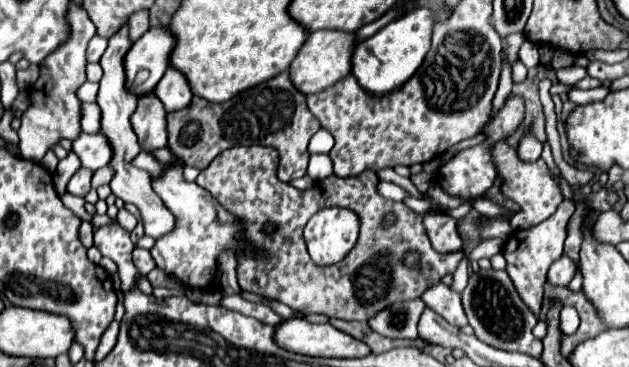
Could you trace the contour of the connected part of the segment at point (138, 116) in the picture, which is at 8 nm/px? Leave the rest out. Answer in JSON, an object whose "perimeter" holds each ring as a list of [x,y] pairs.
{"perimeter":[[[154,94],[138,98],[138,108],[132,114],[132,128],[144,152],[154,152],[168,146],[166,112]]]}

